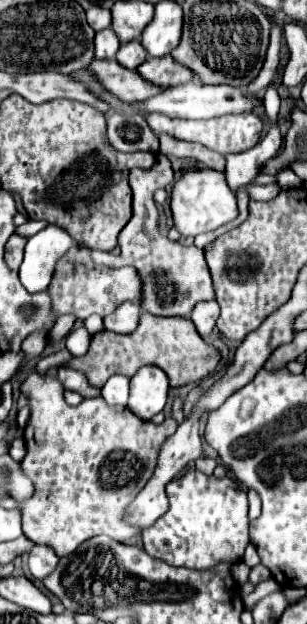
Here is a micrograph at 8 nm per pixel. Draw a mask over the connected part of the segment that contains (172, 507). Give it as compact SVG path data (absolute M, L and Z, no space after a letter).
M195 469L173 479L165 491L169 499L167 513L143 531L143 545L149 555L189 569L207 569L219 561L237 563L243 559L249 543L247 491L243 487L229 477L217 479Z

